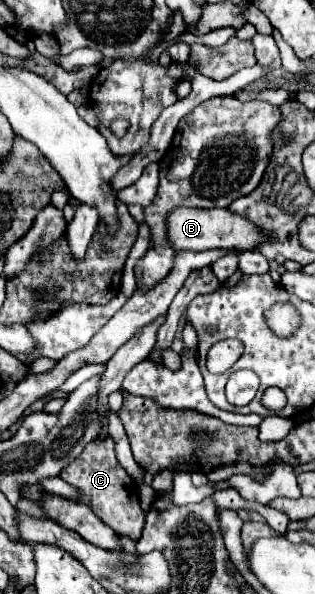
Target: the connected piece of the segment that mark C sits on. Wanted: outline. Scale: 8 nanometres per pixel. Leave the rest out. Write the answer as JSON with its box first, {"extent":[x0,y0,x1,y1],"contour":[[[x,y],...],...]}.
{"extent":[61,440,145,540],"contour":[[[113,440],[105,442],[91,442],[85,446],[79,458],[75,458],[67,468],[61,478],[83,494],[85,502],[91,502],[93,512],[111,528],[115,528],[117,534],[127,534],[129,538],[137,540],[143,532],[145,526],[145,512],[139,506],[139,496],[137,496],[137,484],[133,478],[127,476],[127,472],[119,466],[115,452],[113,452]]]}

